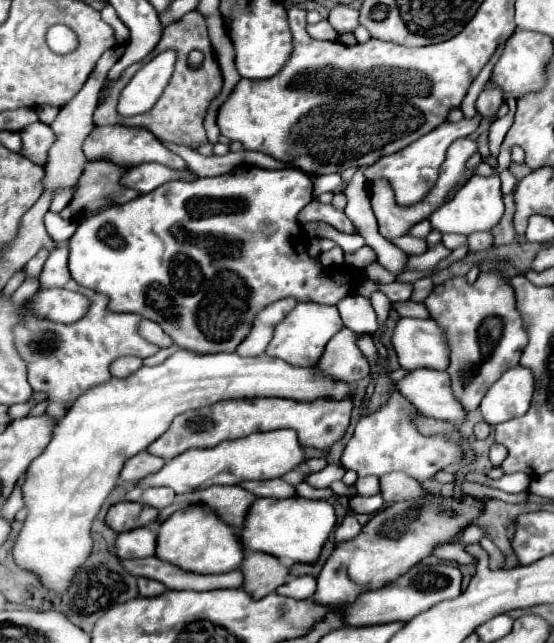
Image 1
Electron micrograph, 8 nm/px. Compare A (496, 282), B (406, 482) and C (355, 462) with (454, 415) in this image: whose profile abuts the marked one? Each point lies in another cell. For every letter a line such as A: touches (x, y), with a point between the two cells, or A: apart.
A: touches (454, 393)
B: apart
C: touches (406, 399)

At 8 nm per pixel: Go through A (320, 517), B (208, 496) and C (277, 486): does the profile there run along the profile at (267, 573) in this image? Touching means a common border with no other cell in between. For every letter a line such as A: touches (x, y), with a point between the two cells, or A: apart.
A: touches (270, 554)
B: apart
C: apart

